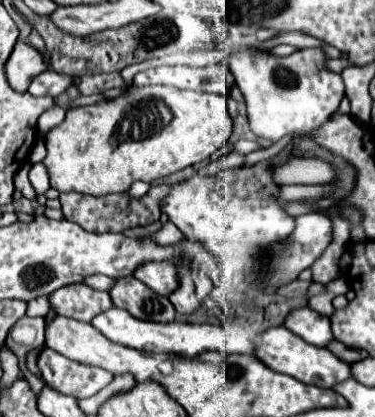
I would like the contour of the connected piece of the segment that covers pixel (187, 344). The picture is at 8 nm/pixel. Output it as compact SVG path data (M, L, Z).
M112 308L104 314L98 314L92 320L92 326L102 332L108 340L146 352L160 352L160 354L180 354L180 356L196 356L208 350L218 350L218 326L216 324L188 324L188 322L146 322L138 320L124 308Z

